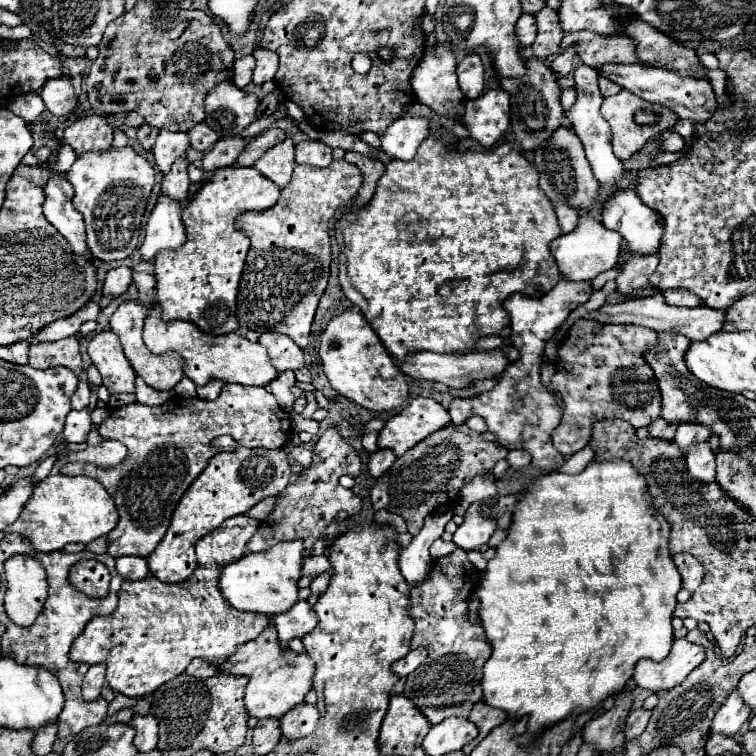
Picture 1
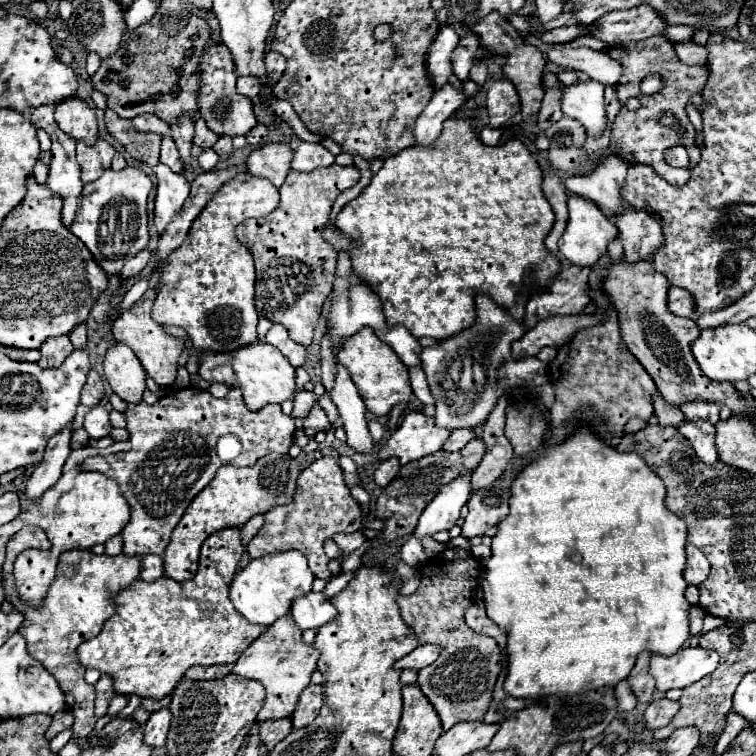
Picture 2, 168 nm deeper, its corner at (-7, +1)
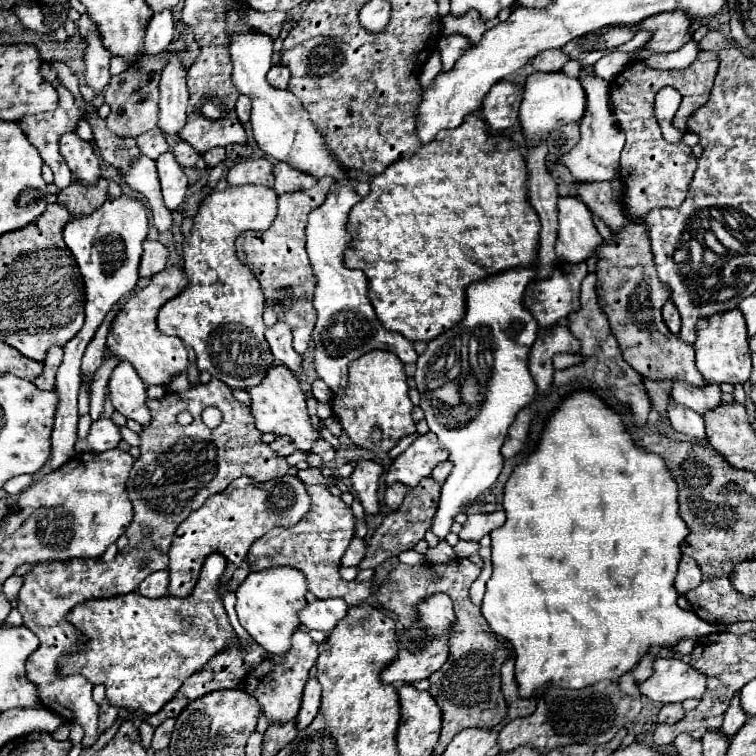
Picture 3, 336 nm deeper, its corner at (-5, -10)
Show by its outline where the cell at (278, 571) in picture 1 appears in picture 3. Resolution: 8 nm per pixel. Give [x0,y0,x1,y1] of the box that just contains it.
[236,567,306,655]

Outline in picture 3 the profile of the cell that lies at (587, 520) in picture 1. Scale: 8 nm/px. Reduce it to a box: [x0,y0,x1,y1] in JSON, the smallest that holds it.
[482,389,718,699]

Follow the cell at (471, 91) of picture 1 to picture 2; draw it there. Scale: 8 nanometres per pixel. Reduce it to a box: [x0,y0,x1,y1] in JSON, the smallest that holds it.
[452,34,480,80]

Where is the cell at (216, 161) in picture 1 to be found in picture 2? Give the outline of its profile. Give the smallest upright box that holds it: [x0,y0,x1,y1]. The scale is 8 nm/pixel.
[212,136,232,158]

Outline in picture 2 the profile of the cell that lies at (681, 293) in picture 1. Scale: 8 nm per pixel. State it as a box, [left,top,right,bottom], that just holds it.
[668,286,694,318]

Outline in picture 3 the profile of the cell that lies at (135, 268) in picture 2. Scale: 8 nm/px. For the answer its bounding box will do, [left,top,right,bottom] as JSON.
[138,239,168,277]

